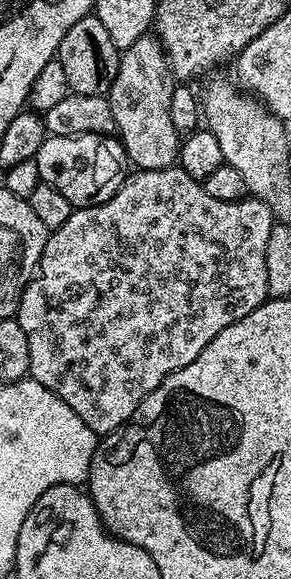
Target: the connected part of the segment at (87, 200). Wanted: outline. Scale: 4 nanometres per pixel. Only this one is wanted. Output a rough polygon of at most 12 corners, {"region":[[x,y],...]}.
{"region":[[114,134],[47,135],[41,183],[71,209],[108,202],[127,163]]}

